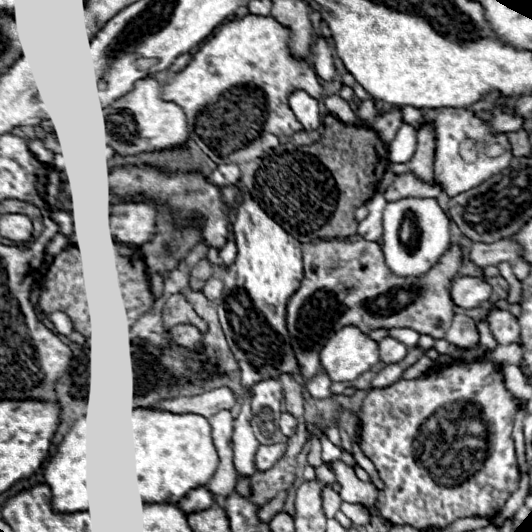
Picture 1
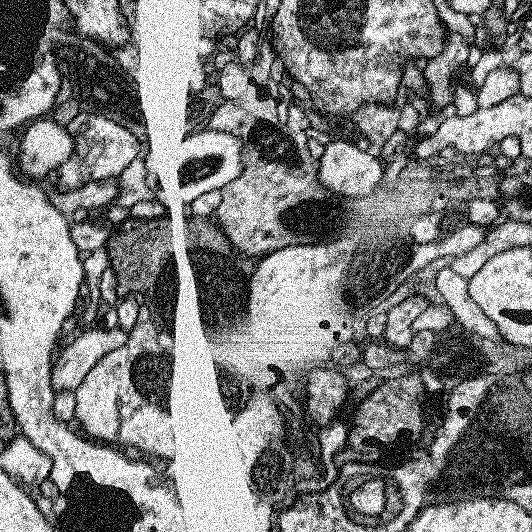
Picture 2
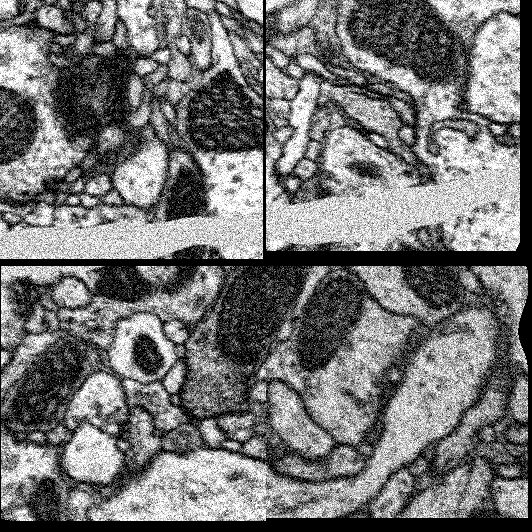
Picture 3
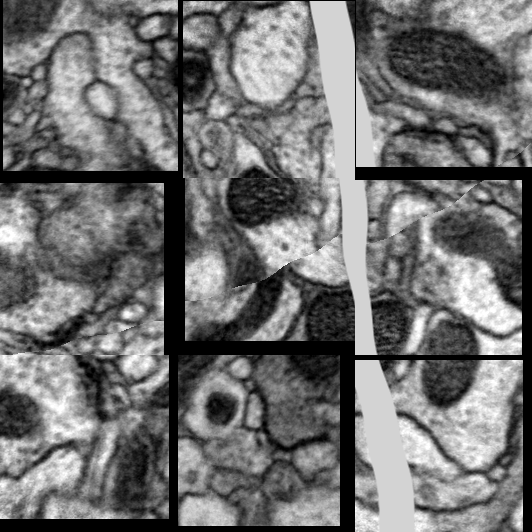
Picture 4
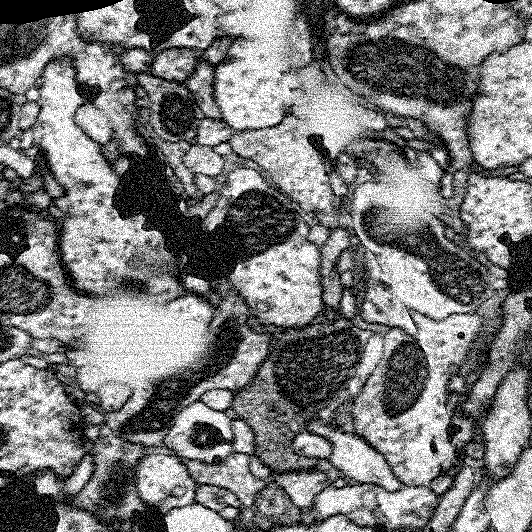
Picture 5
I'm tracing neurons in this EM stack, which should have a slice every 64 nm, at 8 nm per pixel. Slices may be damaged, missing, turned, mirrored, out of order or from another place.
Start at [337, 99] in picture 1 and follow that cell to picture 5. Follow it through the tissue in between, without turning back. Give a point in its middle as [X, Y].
[301, 488]

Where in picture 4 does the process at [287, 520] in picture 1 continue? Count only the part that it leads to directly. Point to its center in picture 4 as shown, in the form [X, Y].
[143, 68]

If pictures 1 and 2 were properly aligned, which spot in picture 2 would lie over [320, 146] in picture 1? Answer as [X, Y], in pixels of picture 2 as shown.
[145, 292]

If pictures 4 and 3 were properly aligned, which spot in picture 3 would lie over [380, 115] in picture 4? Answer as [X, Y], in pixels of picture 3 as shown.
[325, 66]

